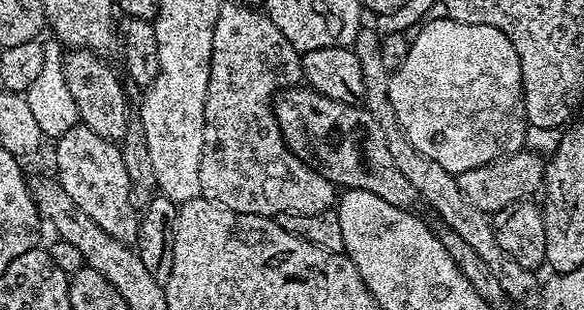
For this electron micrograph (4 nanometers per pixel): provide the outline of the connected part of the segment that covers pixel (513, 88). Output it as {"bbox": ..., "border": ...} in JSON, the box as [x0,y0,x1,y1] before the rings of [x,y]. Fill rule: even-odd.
{"bbox":[388,17,529,175],"border":[[[445,17],[443,19],[427,20],[422,23],[414,31],[413,37],[410,39],[408,48],[408,56],[405,62],[390,71],[388,79],[388,98],[393,104],[393,110],[396,113],[396,124],[403,130],[408,138],[409,144],[413,146],[421,154],[421,156],[429,156],[429,160],[433,160],[436,164],[441,164],[441,168],[445,168],[445,172],[458,175],[461,172],[469,172],[469,168],[481,168],[490,162],[496,162],[498,158],[506,158],[508,154],[515,154],[517,151],[524,149],[529,133],[527,124],[527,115],[523,112],[523,81],[521,80],[521,64],[517,56],[517,48],[513,48],[513,44],[509,40],[509,36],[505,36],[505,32],[501,32],[492,26],[485,24],[461,24],[457,20]]]}

